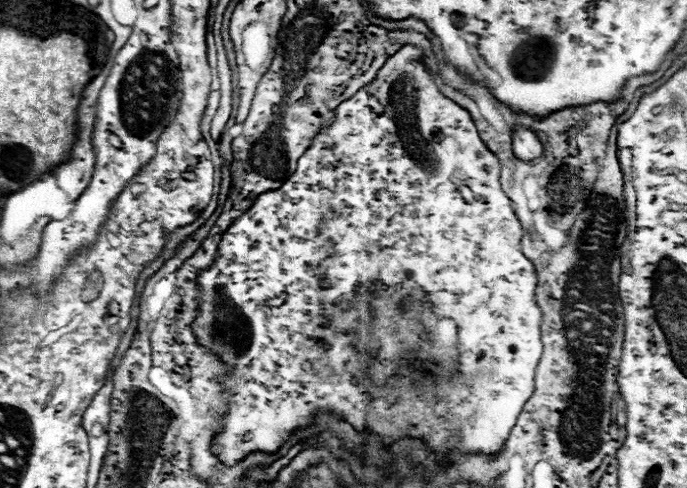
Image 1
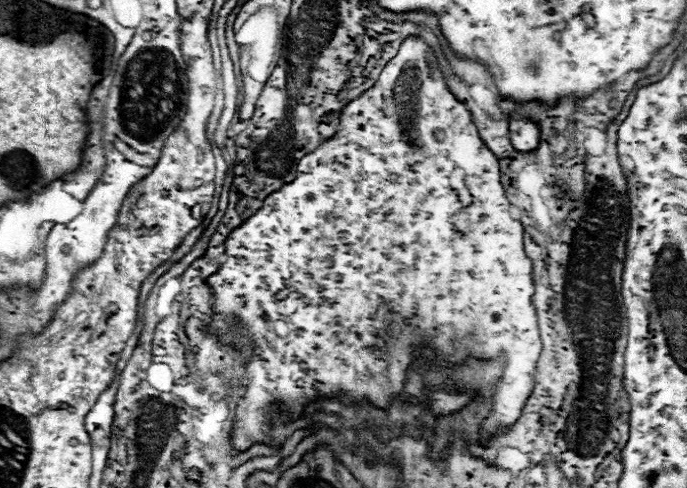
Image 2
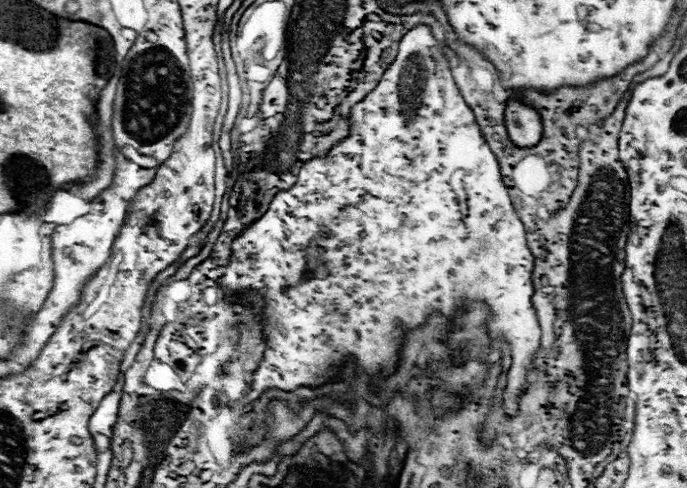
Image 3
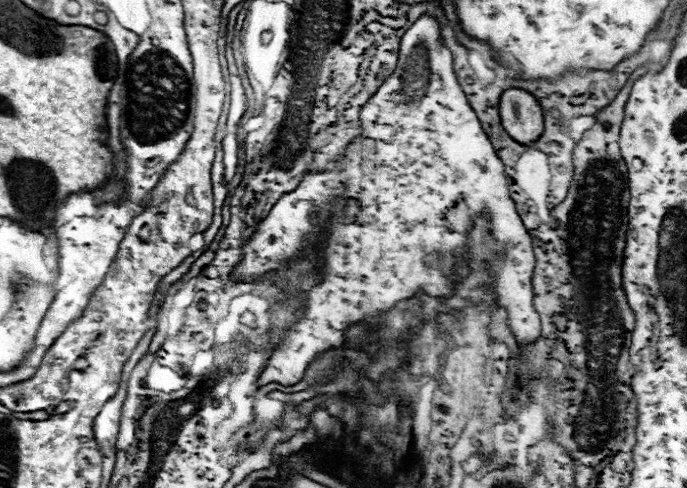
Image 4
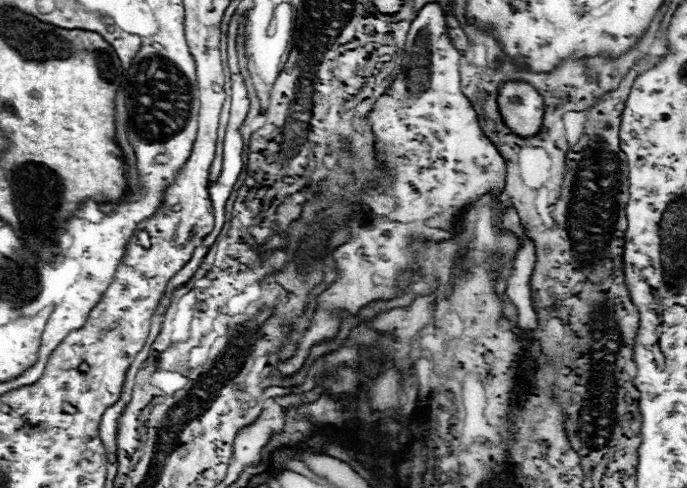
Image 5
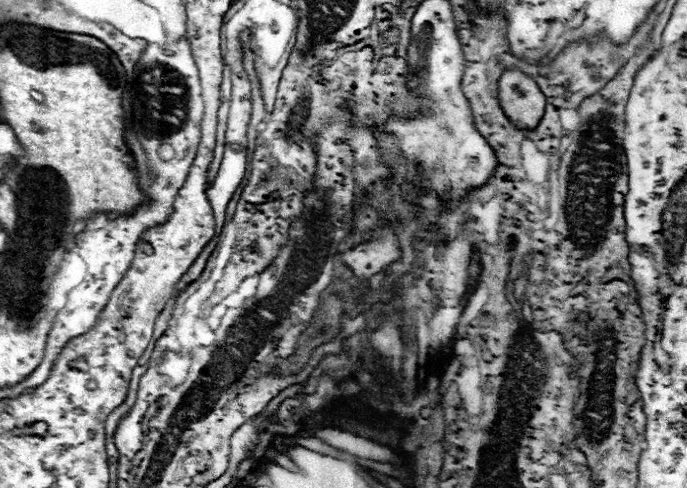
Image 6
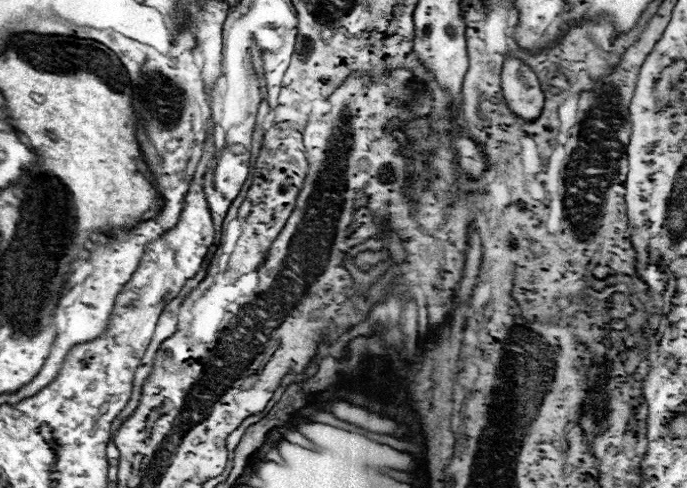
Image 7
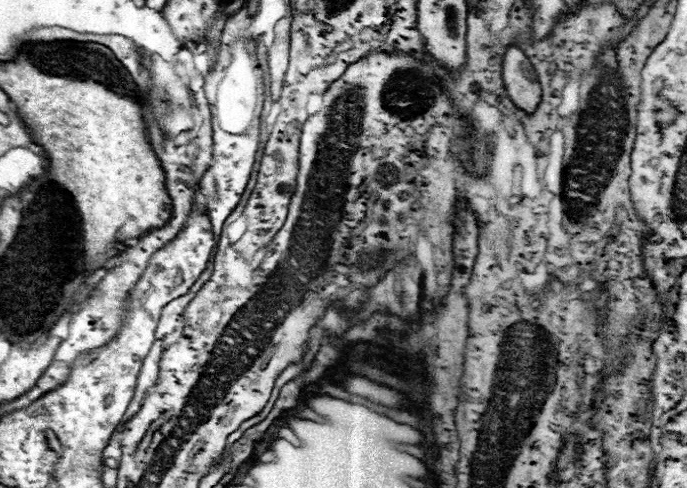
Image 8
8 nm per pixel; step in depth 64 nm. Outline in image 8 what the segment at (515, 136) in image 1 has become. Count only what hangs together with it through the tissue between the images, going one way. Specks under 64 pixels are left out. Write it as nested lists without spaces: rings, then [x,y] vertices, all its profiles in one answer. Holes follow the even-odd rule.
[[[514,44],[508,46],[504,54],[504,66],[502,66],[502,78],[506,86],[508,98],[524,112],[532,114],[536,106],[540,104],[542,90],[538,86],[534,68],[528,60],[528,56]]]

